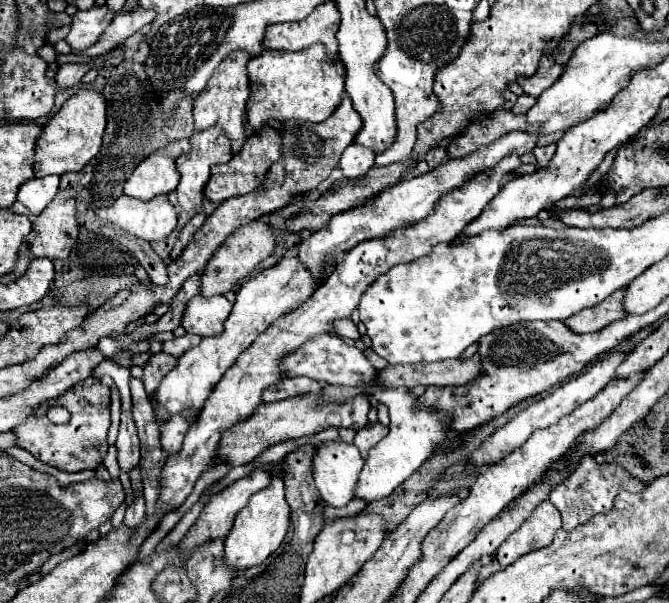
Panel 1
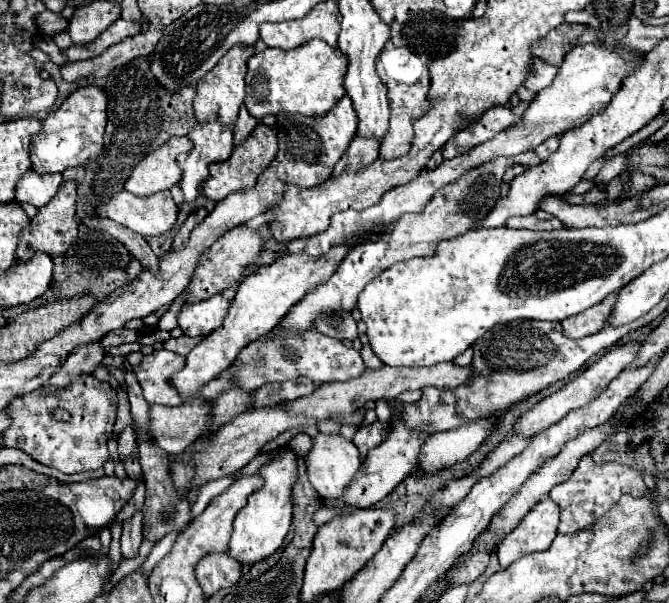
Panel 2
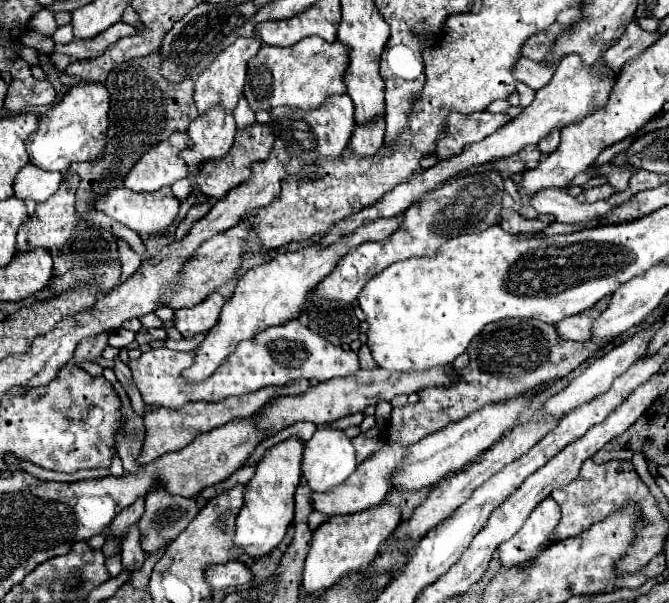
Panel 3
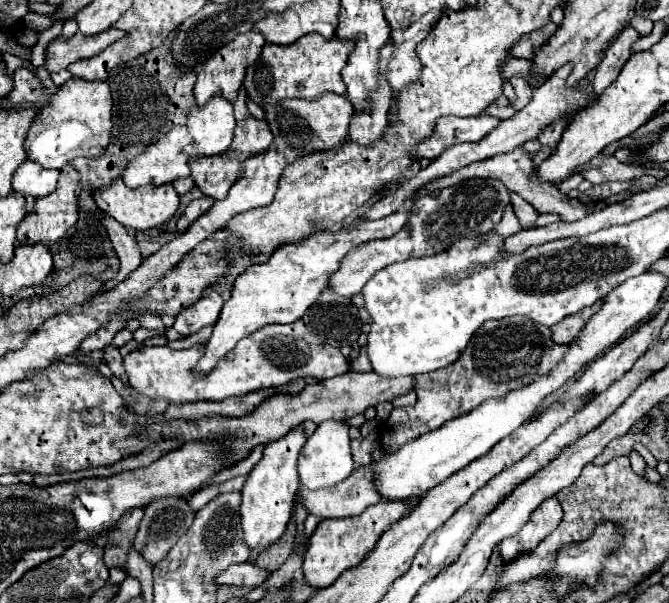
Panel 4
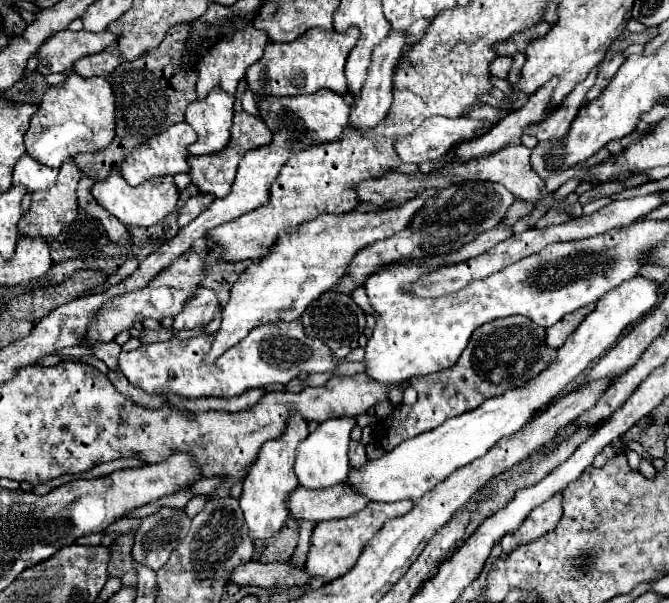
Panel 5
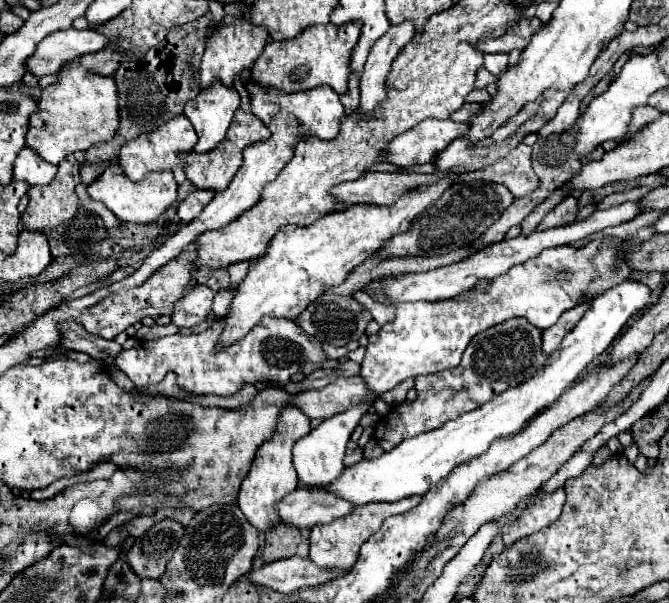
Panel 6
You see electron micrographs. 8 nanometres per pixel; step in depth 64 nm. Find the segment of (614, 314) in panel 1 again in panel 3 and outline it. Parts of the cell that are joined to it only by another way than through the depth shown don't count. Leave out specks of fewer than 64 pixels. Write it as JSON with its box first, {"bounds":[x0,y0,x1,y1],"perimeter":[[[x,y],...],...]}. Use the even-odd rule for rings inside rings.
{"bounds":[556,296,610,342],"perimeter":[[[610,296],[602,298],[592,310],[584,310],[584,314],[576,314],[576,318],[564,318],[564,322],[556,324],[556,332],[562,340],[574,340],[574,342],[584,342],[590,338],[590,326],[592,320],[600,316],[600,312],[608,306]]]}

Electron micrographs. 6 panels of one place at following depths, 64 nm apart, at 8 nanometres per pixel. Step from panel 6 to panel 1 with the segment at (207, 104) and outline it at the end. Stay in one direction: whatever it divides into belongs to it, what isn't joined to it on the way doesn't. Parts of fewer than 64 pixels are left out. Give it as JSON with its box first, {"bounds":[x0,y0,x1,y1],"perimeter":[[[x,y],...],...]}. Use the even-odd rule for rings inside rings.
{"bounds":[176,126,232,210],"perimeter":[[[212,126],[208,130],[202,130],[202,132],[194,132],[190,136],[190,144],[192,144],[192,150],[184,156],[180,156],[176,160],[176,168],[180,172],[180,184],[176,188],[178,192],[178,200],[180,200],[180,206],[182,210],[198,210],[200,204],[202,204],[202,198],[204,198],[204,184],[208,182],[210,178],[210,168],[216,166],[216,164],[222,164],[222,162],[228,162],[232,158],[232,150],[230,150],[230,138],[224,134],[224,130],[220,130],[220,126]]]}

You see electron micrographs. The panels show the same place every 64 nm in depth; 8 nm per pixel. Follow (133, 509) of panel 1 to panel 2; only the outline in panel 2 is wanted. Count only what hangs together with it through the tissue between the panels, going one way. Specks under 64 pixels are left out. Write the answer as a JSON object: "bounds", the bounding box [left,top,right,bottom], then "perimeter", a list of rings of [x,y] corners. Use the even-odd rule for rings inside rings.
{"bounds":[122,512,142,558],"perimeter":[[[136,512],[122,528],[122,558],[136,558],[142,544],[142,512]]]}

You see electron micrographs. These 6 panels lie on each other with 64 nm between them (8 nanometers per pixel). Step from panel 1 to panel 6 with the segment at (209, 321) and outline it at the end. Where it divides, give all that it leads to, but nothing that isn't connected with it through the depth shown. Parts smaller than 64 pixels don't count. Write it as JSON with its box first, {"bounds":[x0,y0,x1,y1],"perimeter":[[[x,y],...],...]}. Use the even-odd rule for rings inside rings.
{"bounds":[172,286,214,328],"perimeter":[[[194,286],[190,292],[186,292],[174,306],[172,322],[178,328],[192,328],[206,320],[210,308],[212,308],[214,292],[208,286]]]}

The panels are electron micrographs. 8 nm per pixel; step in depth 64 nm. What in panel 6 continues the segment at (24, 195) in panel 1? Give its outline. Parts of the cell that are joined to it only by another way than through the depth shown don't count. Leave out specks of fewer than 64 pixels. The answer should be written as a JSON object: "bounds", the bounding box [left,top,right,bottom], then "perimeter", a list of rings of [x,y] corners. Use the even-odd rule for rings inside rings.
{"bounds":[14,146,56,186],"perimeter":[[[24,146],[24,150],[16,156],[14,162],[14,178],[24,180],[30,186],[34,184],[48,184],[56,176],[56,166],[50,162],[44,162],[32,148]]]}

